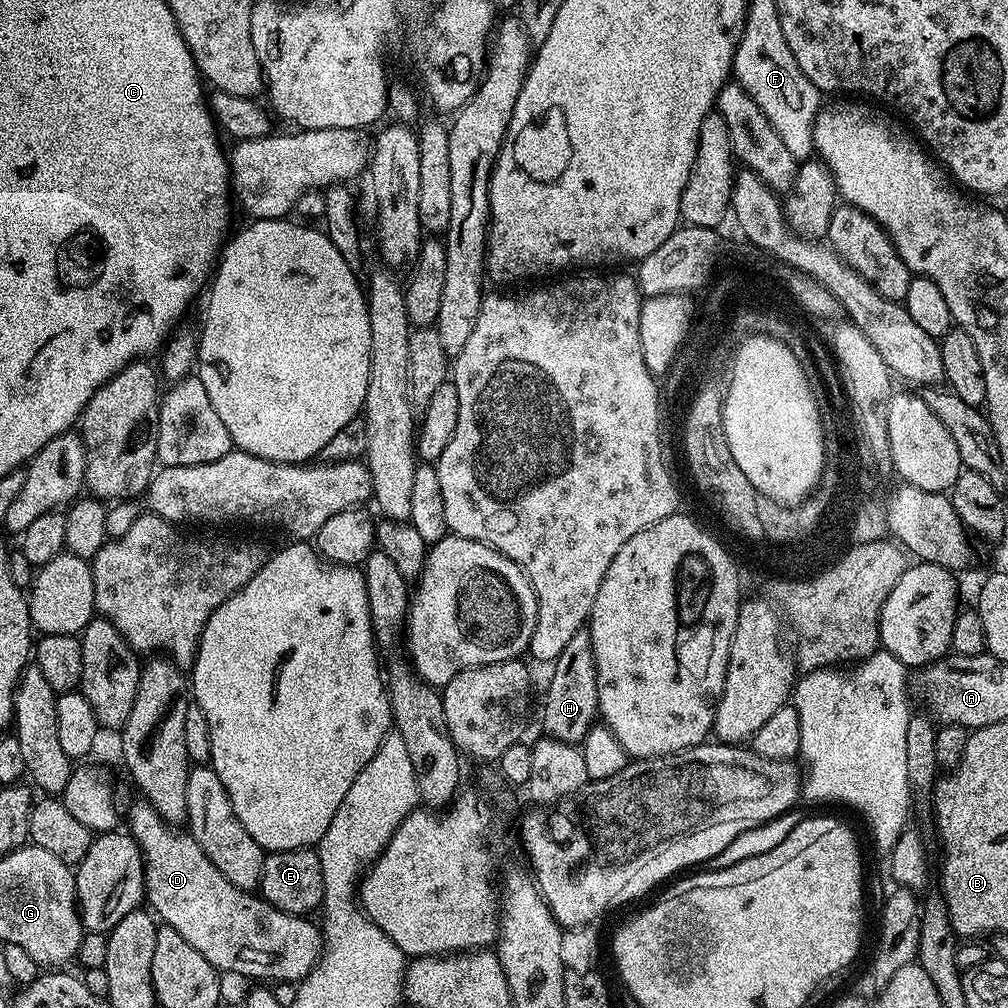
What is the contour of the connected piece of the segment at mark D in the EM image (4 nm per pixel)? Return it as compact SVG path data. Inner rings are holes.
M139 802L128 812L127 831L136 839L136 845L140 847L140 852L144 856L144 894L147 903L150 905L151 911L163 923L169 924L174 930L178 930L178 934L182 934L182 938L186 938L186 942L190 942L190 946L194 946L194 950L198 950L198 954L202 954L202 958L206 958L206 962L210 962L215 966L217 972L224 973L234 971L237 974L242 974L248 977L252 982L279 982L291 981L299 982L305 980L310 974L310 970L315 968L320 961L320 953L324 951L324 937L321 929L316 928L311 924L311 919L303 916L292 916L289 912L278 910L270 902L266 902L264 897L257 894L255 891L243 892L238 886L234 886L234 882L230 882L220 873L218 866L214 866L214 862L210 862L210 858L206 858L206 854L202 850L202 846L198 846L198 842L192 837L191 831L181 830L179 827L168 824L158 814L158 810L154 810L154 806L147 802Z

